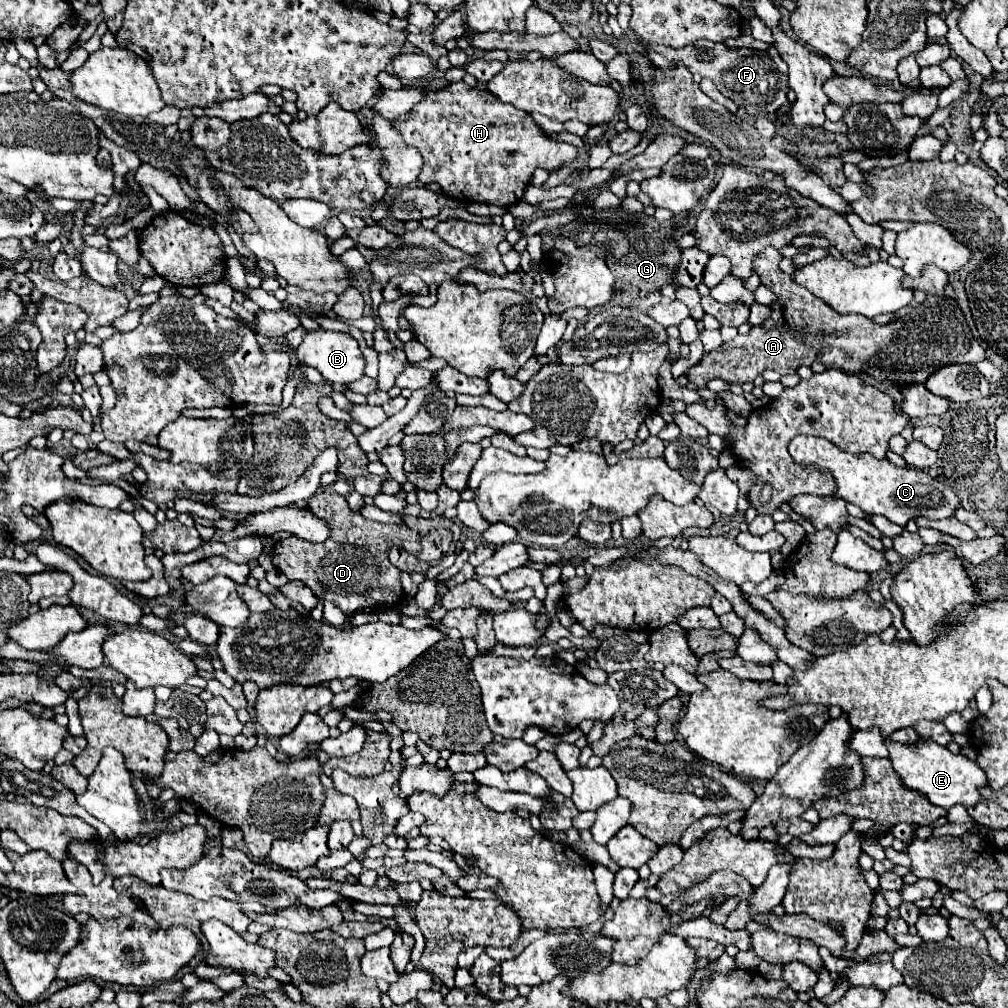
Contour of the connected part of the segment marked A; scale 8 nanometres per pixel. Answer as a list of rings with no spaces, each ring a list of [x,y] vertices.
[[[766,248],[754,260],[754,272],[760,276],[762,284],[770,286],[778,300],[772,304],[774,314],[760,326],[750,330],[748,336],[736,336],[724,342],[710,354],[702,358],[698,366],[688,370],[688,378],[698,386],[706,386],[710,380],[720,378],[728,384],[742,386],[744,382],[754,382],[764,370],[774,370],[778,374],[794,374],[801,366],[812,366],[814,362],[826,364],[826,368],[842,368],[850,372],[868,372],[878,380],[888,380],[894,384],[922,384],[926,378],[948,364],[976,364],[986,358],[984,348],[974,338],[970,326],[964,320],[962,310],[954,300],[954,330],[946,330],[946,316],[932,316],[932,296],[926,296],[920,310],[916,308],[904,320],[896,324],[882,326],[882,344],[872,344],[878,326],[856,314],[840,316],[832,306],[810,294],[804,286],[796,284],[790,274],[780,270],[782,254],[776,248]]]

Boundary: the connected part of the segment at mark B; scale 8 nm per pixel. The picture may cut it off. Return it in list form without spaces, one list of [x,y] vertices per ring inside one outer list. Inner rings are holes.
[[[320,328],[316,332],[308,332],[304,336],[302,344],[296,348],[296,356],[302,364],[316,368],[328,384],[336,384],[336,382],[350,384],[364,376],[366,360],[358,348],[358,342],[350,334],[344,334],[344,332],[330,332],[324,328]]]

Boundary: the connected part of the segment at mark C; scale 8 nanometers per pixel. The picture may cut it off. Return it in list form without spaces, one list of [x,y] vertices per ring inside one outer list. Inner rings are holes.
[[[794,436],[790,440],[790,456],[800,464],[814,464],[822,470],[834,474],[838,482],[836,496],[860,506],[864,512],[882,514],[890,522],[898,526],[906,526],[908,520],[918,516],[926,516],[930,520],[942,520],[954,516],[960,508],[958,492],[950,490],[950,486],[932,478],[930,474],[910,468],[910,466],[894,466],[890,460],[878,460],[872,454],[850,454],[840,450],[836,444],[818,436]]]

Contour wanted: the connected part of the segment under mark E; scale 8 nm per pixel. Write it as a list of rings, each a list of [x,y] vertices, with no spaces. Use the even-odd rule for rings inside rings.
[[[886,740],[886,744],[890,746],[892,766],[900,774],[904,784],[912,790],[922,792],[932,804],[948,810],[954,804],[970,808],[982,800],[980,790],[988,788],[988,778],[986,772],[974,760],[962,754],[952,754],[948,748],[928,740],[918,742],[918,746],[902,746],[892,740]]]

